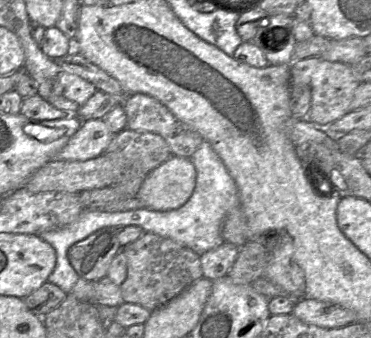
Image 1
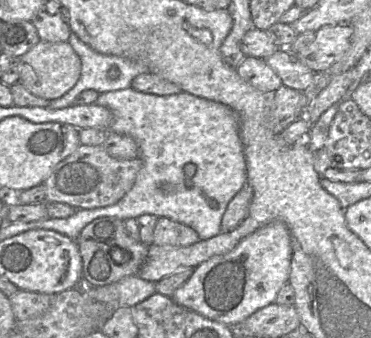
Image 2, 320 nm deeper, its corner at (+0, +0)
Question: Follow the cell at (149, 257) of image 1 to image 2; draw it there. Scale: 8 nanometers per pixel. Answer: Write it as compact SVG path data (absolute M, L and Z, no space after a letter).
M160 217L153 232L152 245L186 247L198 241L200 238L191 227L166 217Z

